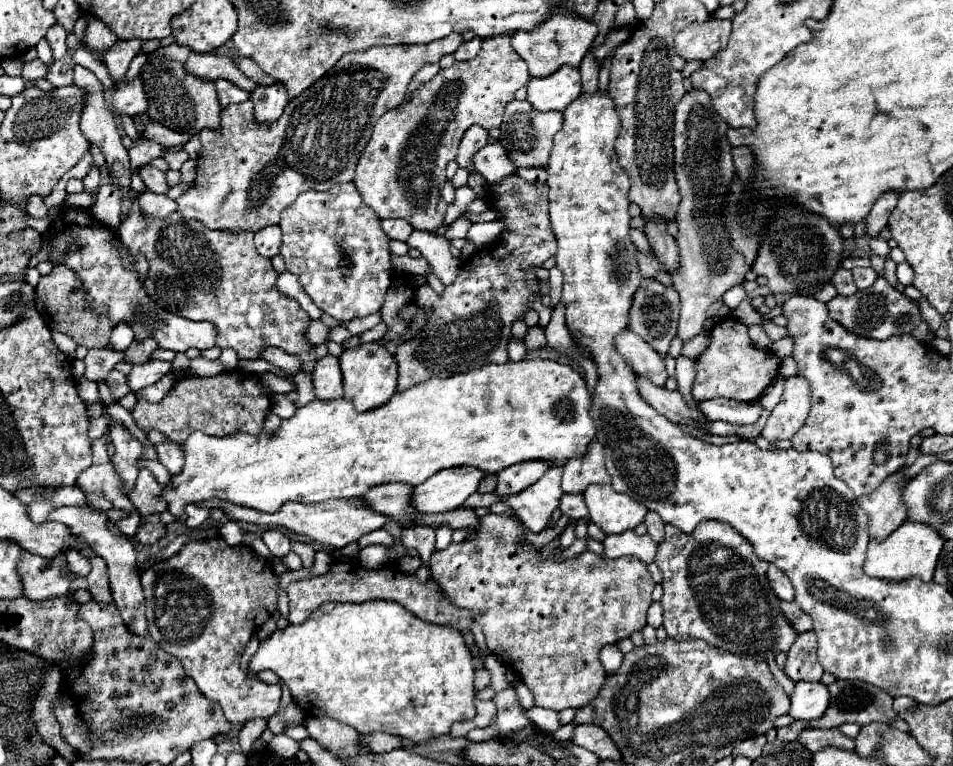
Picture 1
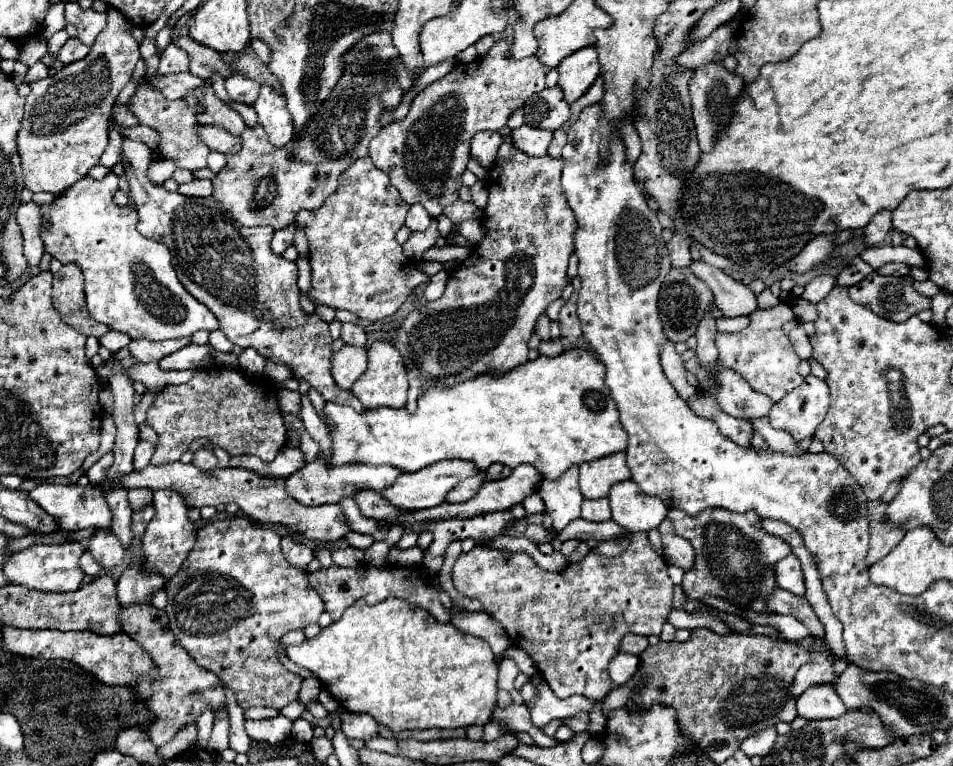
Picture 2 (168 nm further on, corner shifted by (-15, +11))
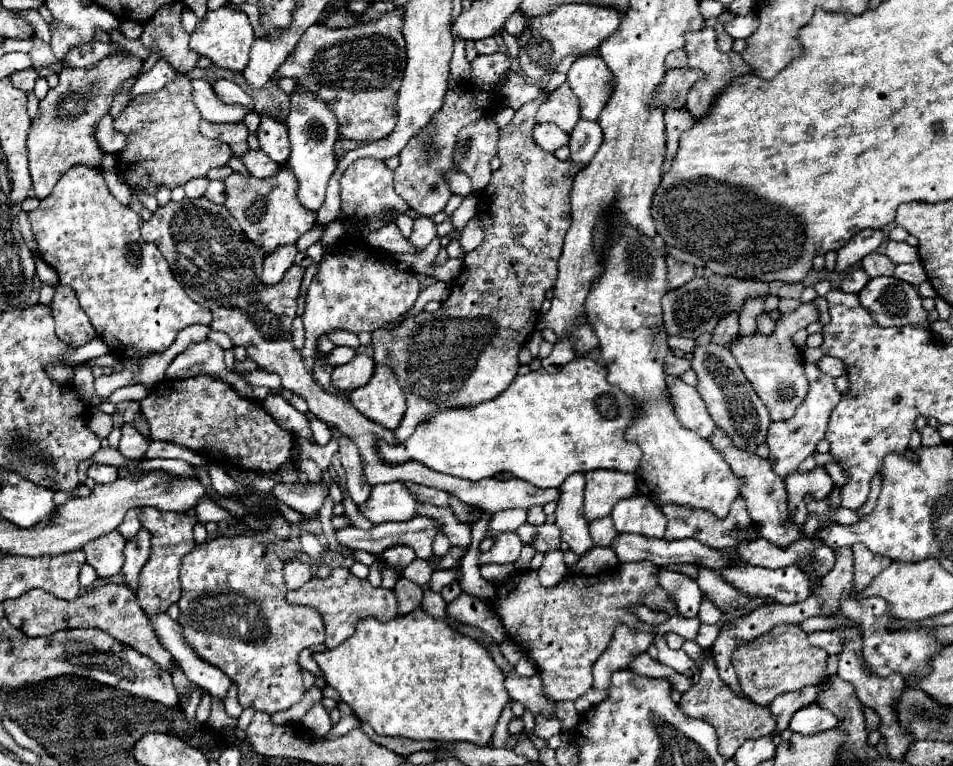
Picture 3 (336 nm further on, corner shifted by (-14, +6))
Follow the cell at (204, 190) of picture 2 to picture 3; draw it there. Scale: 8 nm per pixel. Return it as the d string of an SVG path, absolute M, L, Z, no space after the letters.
M211 180L209 186L207 186L207 192L205 192L205 198L215 202L215 204L223 204L225 202L225 186L223 186L223 182L213 182Z

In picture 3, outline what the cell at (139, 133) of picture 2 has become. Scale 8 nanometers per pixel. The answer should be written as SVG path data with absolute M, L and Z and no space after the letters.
M105 114L105 116L97 122L95 136L97 136L97 142L99 142L101 150L105 150L105 152L109 152L109 154L121 152L121 150L127 146L127 138L123 136L123 132L115 132L115 128L113 128L113 118L111 118L109 114Z

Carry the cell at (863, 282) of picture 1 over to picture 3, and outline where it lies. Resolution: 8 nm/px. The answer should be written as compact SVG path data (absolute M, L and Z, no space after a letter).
M913 262L913 264L899 264L899 266L895 268L895 274L893 274L893 276L895 276L895 278L899 278L899 280L909 282L909 284L913 284L913 286L917 286L917 284L921 284L921 282L925 282L925 280L927 280L927 274L925 274L925 270L923 270L921 262Z

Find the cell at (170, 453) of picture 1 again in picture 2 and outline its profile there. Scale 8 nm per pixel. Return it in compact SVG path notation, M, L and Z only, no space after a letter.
M198 449L196 457L194 457L194 465L202 467L202 471L210 471L218 467L218 459L214 457L214 453L206 451L206 449Z

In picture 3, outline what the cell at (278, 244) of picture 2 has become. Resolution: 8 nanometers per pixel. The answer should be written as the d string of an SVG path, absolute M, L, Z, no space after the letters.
M285 244L285 248L277 248L277 252L267 254L263 264L263 274L261 274L263 284L277 284L287 272L287 268L293 264L295 254L297 248L293 244Z

